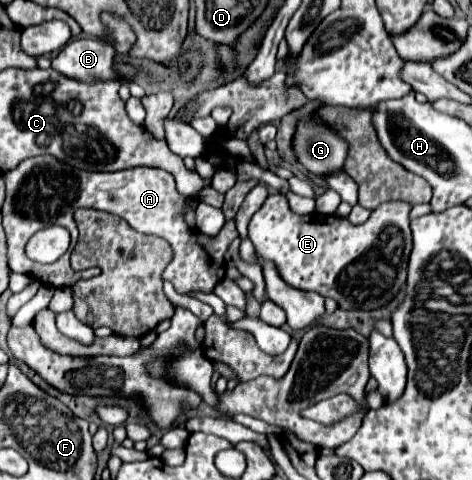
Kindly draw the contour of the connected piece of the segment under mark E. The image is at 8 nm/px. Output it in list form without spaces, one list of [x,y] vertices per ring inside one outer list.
[[[273,194],[253,214],[249,222],[249,240],[265,260],[271,260],[277,266],[281,278],[293,288],[311,290],[321,296],[329,296],[343,310],[375,310],[379,306],[385,306],[389,300],[393,300],[395,294],[405,286],[407,260],[413,246],[411,230],[409,230],[409,212],[411,212],[411,204],[407,202],[399,202],[399,200],[387,202],[377,206],[367,222],[353,226],[347,218],[325,216],[317,212],[299,216],[291,212],[287,198],[283,194]]]

